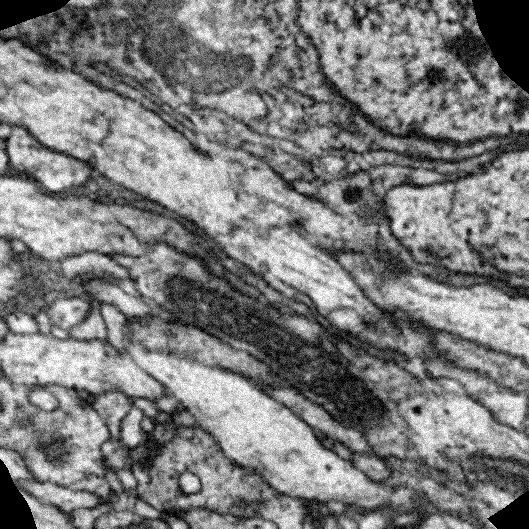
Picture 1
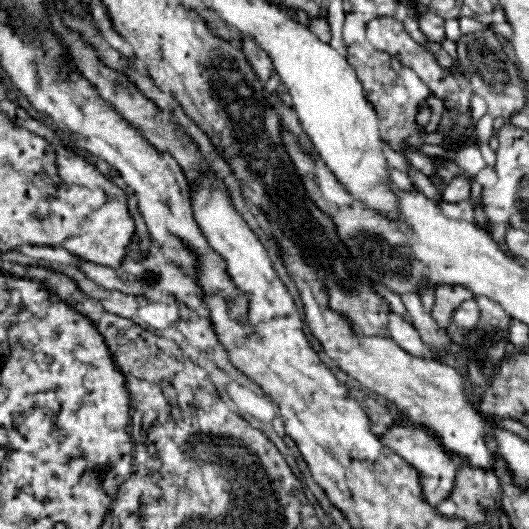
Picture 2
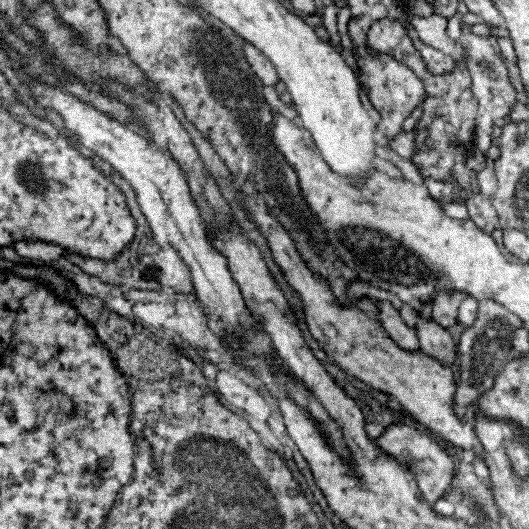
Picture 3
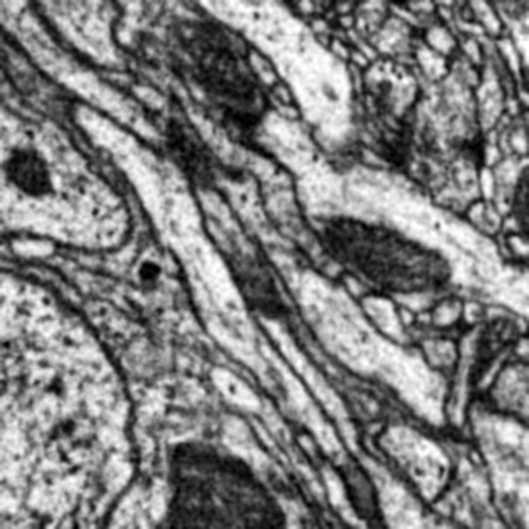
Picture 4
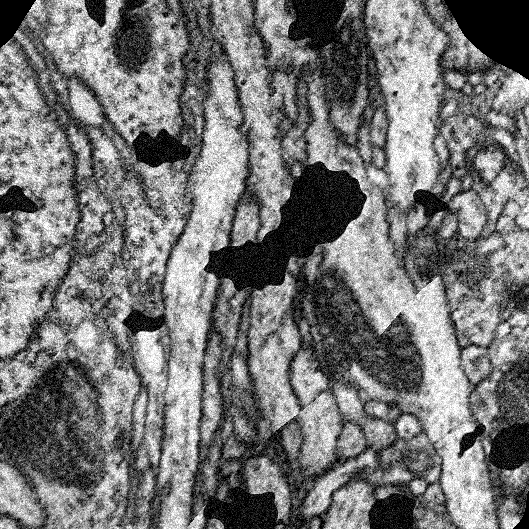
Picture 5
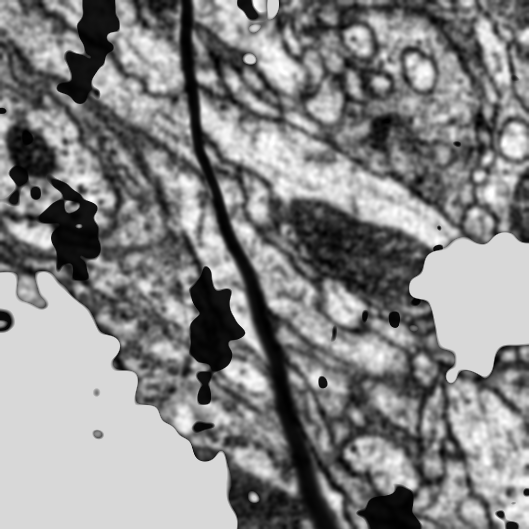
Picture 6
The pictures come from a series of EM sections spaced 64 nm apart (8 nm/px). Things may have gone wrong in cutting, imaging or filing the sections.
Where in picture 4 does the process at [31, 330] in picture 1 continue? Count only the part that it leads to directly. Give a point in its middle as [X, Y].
[523, 349]

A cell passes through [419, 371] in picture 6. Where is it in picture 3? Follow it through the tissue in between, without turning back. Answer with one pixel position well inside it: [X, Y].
[435, 341]

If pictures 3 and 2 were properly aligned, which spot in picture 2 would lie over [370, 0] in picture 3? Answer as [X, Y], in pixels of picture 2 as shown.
[370, 0]

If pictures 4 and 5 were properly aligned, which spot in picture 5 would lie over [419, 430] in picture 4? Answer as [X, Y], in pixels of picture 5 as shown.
[287, 480]

